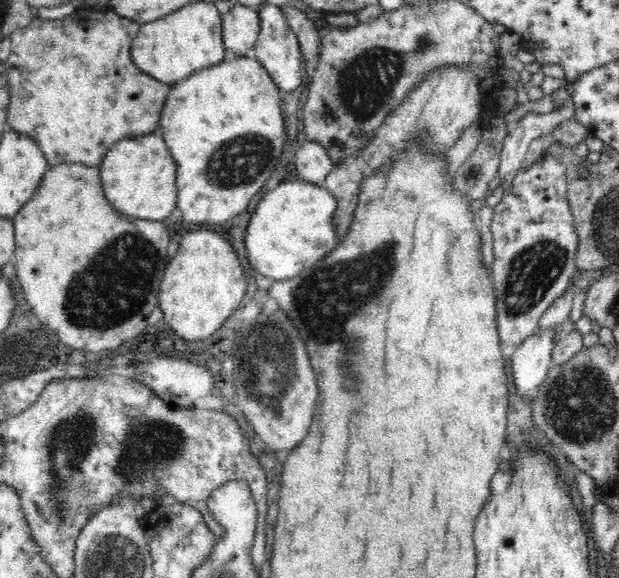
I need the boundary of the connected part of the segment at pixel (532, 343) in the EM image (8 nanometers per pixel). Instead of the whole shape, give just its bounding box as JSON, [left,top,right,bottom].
[507,330,555,400]

